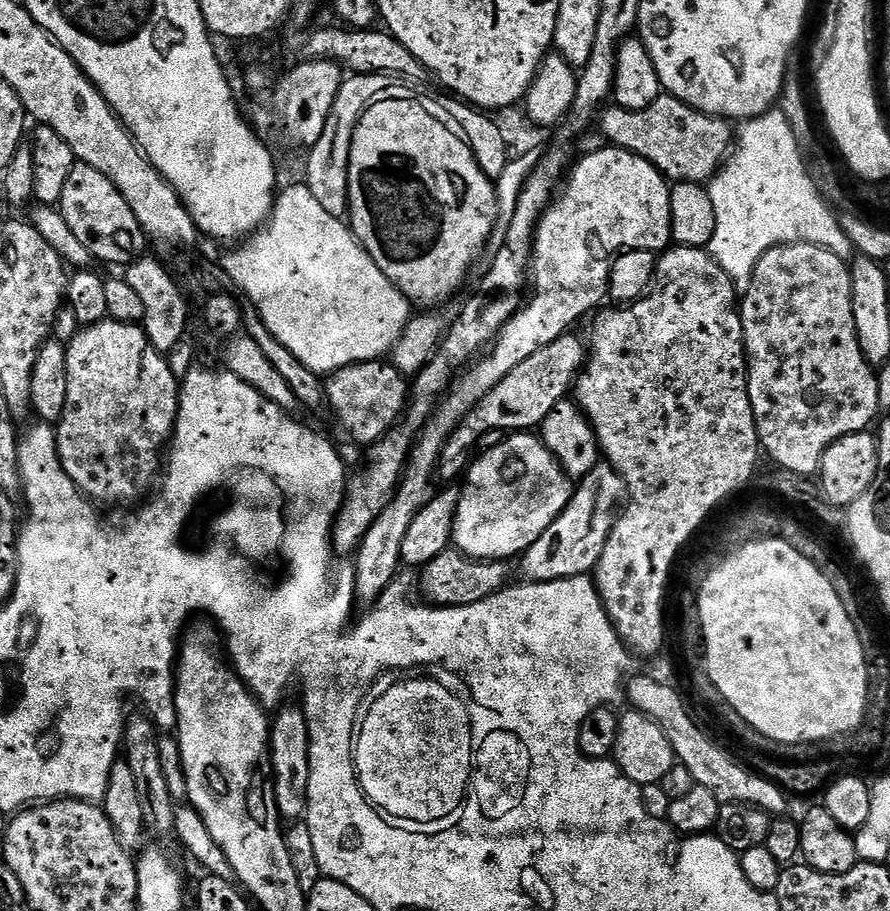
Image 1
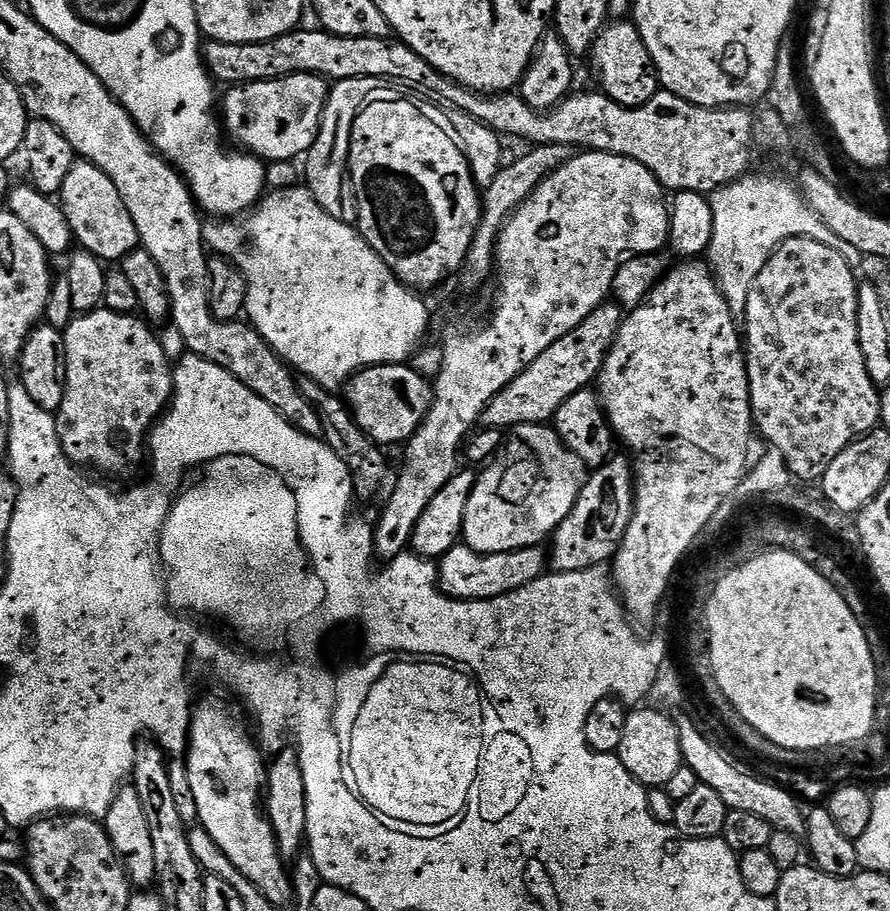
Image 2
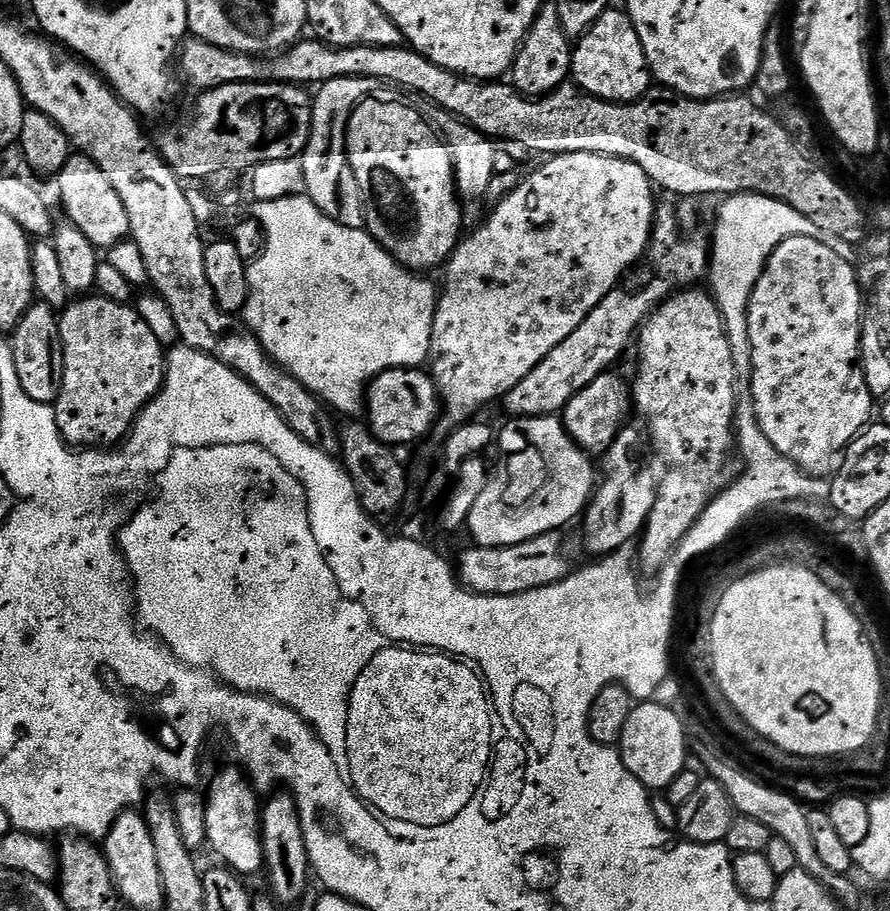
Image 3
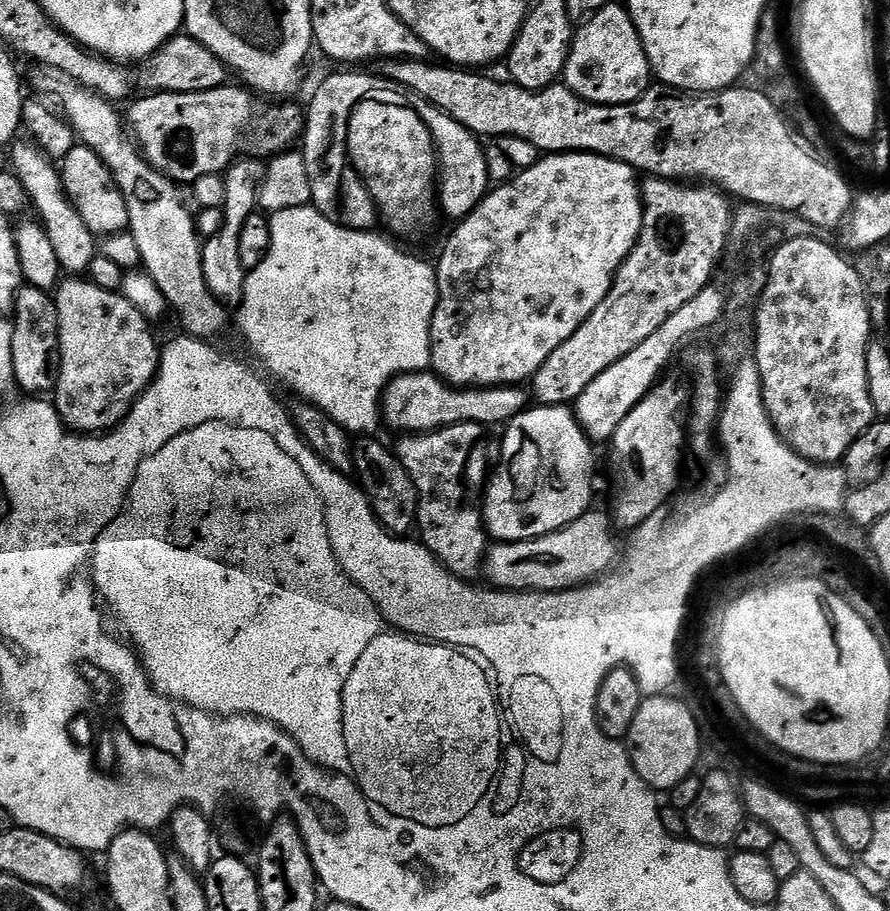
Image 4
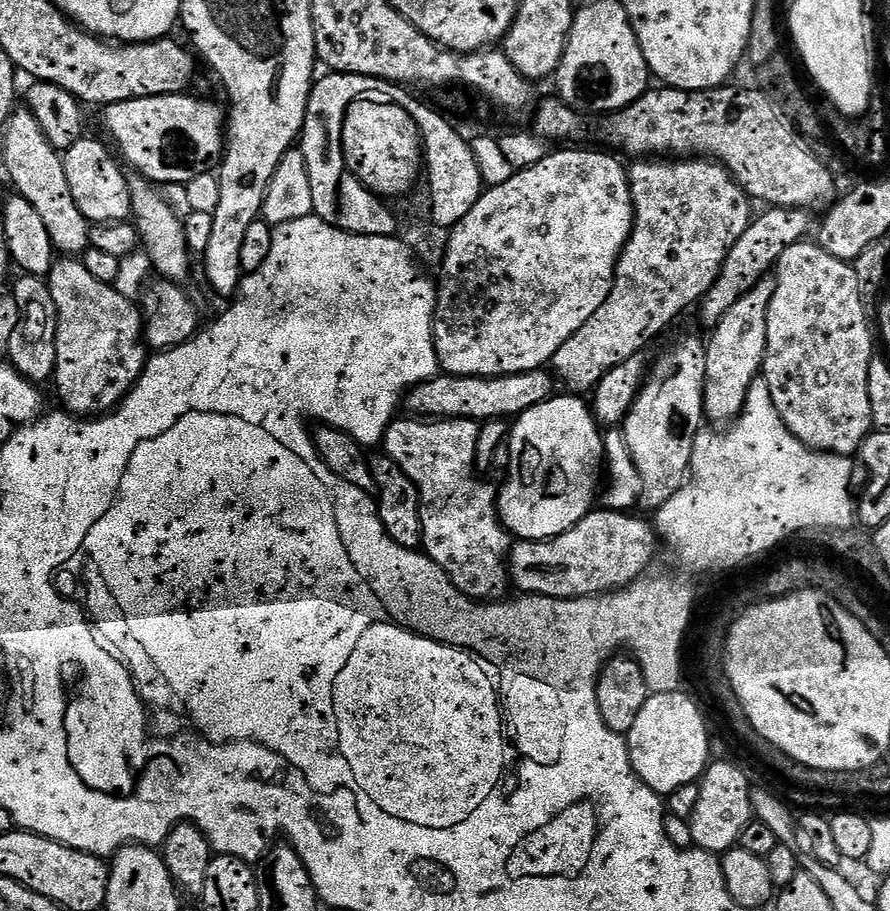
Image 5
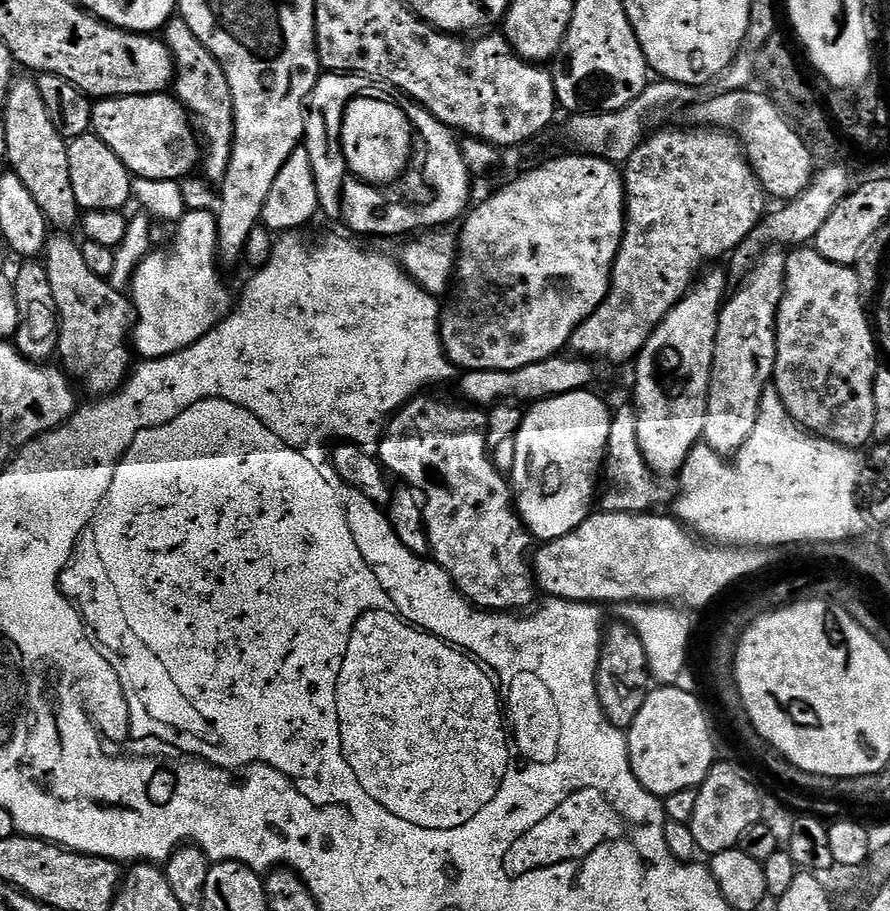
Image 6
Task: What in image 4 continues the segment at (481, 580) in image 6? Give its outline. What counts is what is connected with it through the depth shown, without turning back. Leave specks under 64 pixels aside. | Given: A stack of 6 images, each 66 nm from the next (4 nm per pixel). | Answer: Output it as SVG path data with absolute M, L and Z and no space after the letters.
M455 424L449 428L440 428L437 432L404 434L394 444L396 456L402 466L406 466L416 493L420 495L416 507L416 528L421 536L419 539L425 548L436 555L436 561L447 572L469 582L475 581L479 572L481 575L490 547L490 537L488 529L484 527L481 509L464 505L464 471L474 446L485 439L484 432L485 429L478 424Z

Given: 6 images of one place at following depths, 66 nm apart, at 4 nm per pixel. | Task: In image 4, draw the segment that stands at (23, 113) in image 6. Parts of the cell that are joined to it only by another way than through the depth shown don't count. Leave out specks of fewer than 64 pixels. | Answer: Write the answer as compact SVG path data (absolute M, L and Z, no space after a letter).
M20 143L11 145L10 168L22 182L31 207L33 209L36 207L35 215L42 221L46 234L50 234L50 243L54 246L54 254L61 269L68 274L87 273L98 254L98 237L90 230L90 226L86 226L86 222L82 222L82 214L74 210L68 195L64 193L59 167L35 144Z

